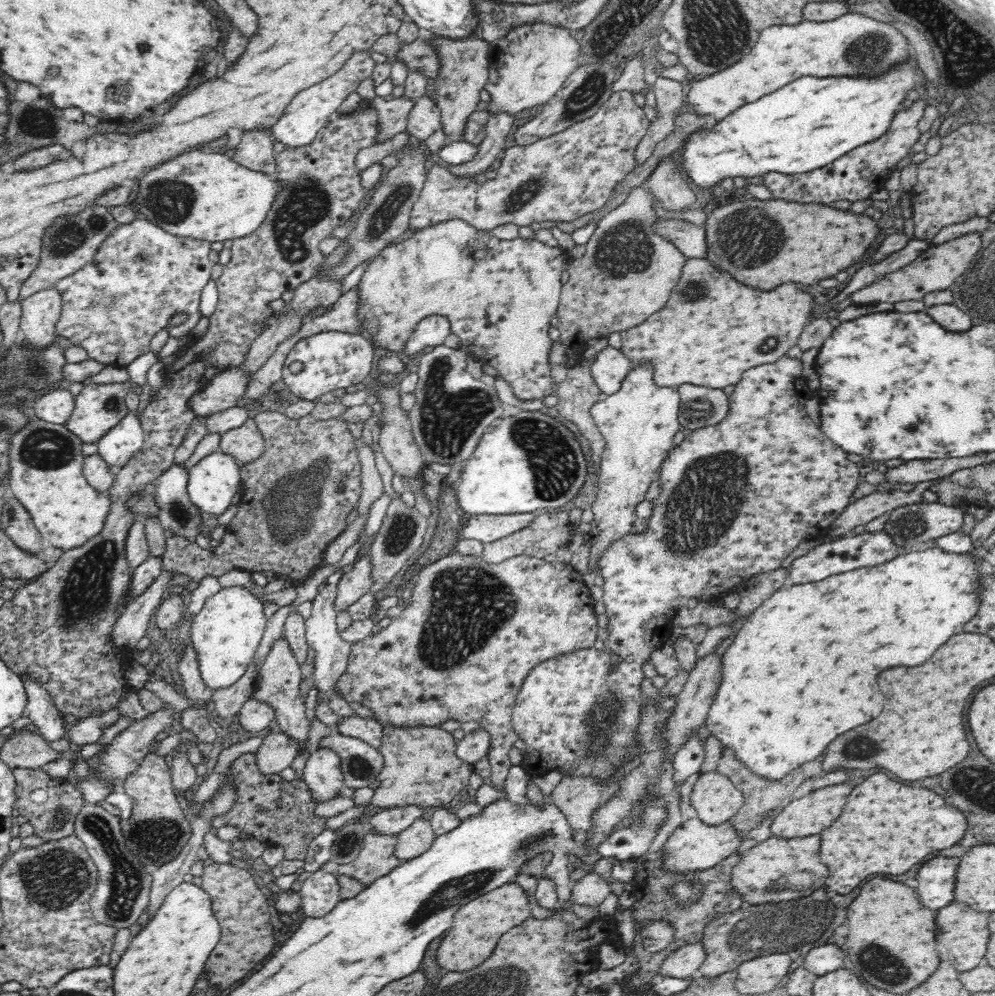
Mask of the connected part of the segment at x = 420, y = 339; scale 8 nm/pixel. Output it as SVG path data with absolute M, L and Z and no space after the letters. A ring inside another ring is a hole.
M434 314L423 318L412 333L406 346L404 354L416 354L426 346L440 346L444 339L451 333L450 321L445 316Z

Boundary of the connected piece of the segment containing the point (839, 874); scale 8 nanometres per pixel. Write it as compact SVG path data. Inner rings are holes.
M886 774L870 776L852 794L842 816L830 828L822 830L820 858L830 870L826 888L838 894L852 892L872 874L906 874L930 852L954 846L968 826L964 814L946 806L942 796L932 794L928 788L904 786Z

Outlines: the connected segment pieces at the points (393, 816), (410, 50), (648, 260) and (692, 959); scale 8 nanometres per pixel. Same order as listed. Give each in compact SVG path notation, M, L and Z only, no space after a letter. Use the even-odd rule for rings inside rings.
M414 804L403 807L384 808L370 817L371 832L399 834L422 816L424 808Z
M414 40L411 44L405 44L391 61L397 58L408 70L415 70L427 78L434 78L439 71L439 56L432 44L432 40Z
M642 185L634 187L620 206L614 207L597 222L597 227L587 242L586 253L566 265L570 276L561 288L557 306L559 320L557 328L560 336L556 342L553 342L553 348L550 350L550 356L548 356L550 364L560 363L568 368L579 362L576 352L570 350L570 358L566 358L566 351L560 349L561 344L568 344L568 342L574 344L578 340L578 330L584 332L584 328L586 328L586 330L594 332L594 328L596 328L596 336L603 337L613 332L621 333L633 326L638 326L640 322L644 322L668 302L673 288L680 280L687 258L672 241L668 241L666 237L652 229L654 222L661 218L654 211L656 204L658 204L658 200L652 199L652 196L646 192L646 188L643 188Z
M701 942L682 946L670 954L658 972L672 977L690 977L696 975L707 956L706 948Z

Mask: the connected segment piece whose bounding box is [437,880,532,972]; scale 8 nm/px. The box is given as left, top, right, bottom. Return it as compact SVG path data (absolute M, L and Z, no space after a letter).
M513 880L461 906L454 915L452 927L438 948L438 965L449 971L467 971L482 964L500 938L531 916L532 905L522 887Z

